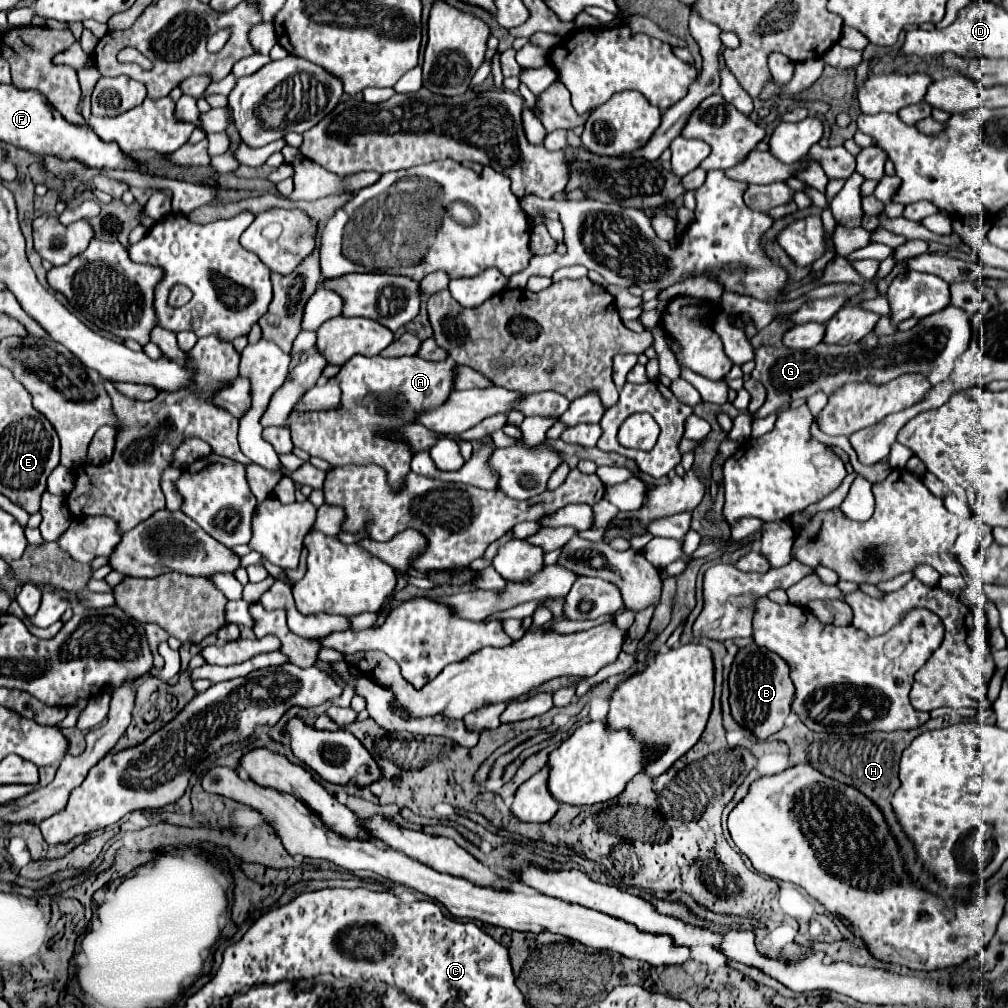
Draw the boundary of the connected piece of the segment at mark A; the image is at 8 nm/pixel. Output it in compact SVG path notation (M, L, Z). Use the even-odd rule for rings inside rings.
M356 355L350 361L342 365L342 371L336 375L340 379L342 387L342 405L338 411L328 411L328 413L292 413L290 415L290 433L292 433L292 443L294 447L300 447L306 451L310 457L320 457L328 461L332 467L342 467L342 465L380 465L388 471L388 483L392 487L402 485L402 477L410 471L410 461L412 461L412 451L408 445L400 441L390 441L382 433L386 429L396 429L406 423L412 423L416 413L420 409L434 409L436 405L444 403L448 399L448 393L454 387L454 369L456 361L450 357L446 361L426 361L422 357L396 357L396 359L384 359L380 355L376 357L362 357Z

